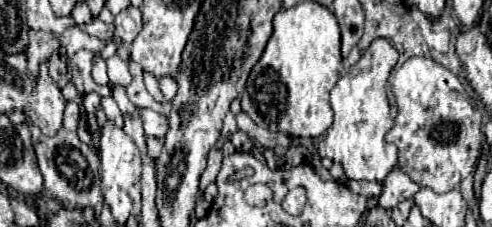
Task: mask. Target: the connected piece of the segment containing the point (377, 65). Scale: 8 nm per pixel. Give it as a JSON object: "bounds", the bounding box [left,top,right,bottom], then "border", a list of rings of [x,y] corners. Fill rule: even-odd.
{"bounds":[324,38,398,182],"border":[[[376,38],[348,74],[344,74],[330,90],[334,124],[324,136],[324,156],[332,162],[340,162],[346,176],[352,180],[382,182],[396,166],[396,146],[386,144],[384,136],[394,126],[394,120],[390,118],[386,82],[390,70],[398,62],[398,56],[398,50],[386,38]]]}

